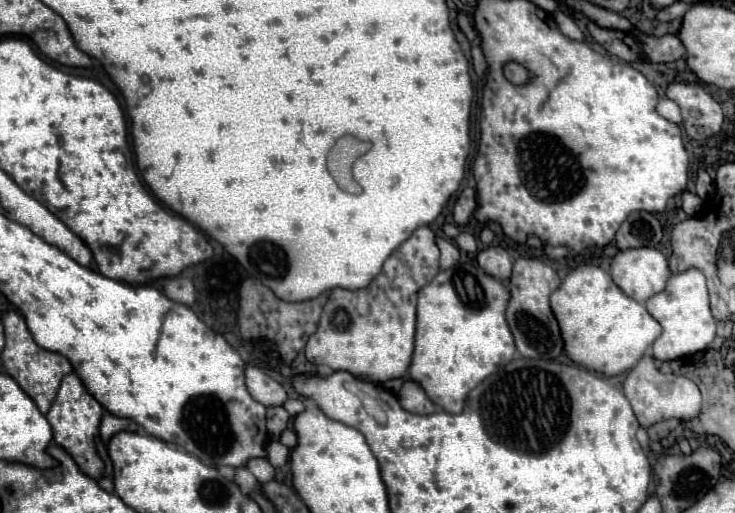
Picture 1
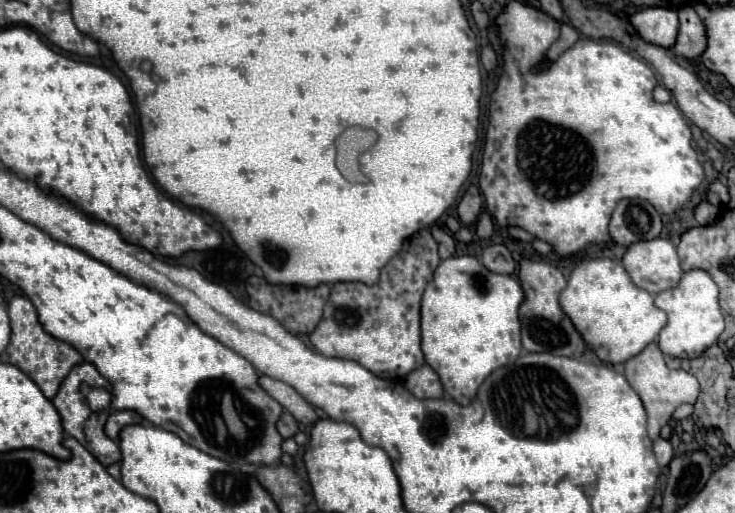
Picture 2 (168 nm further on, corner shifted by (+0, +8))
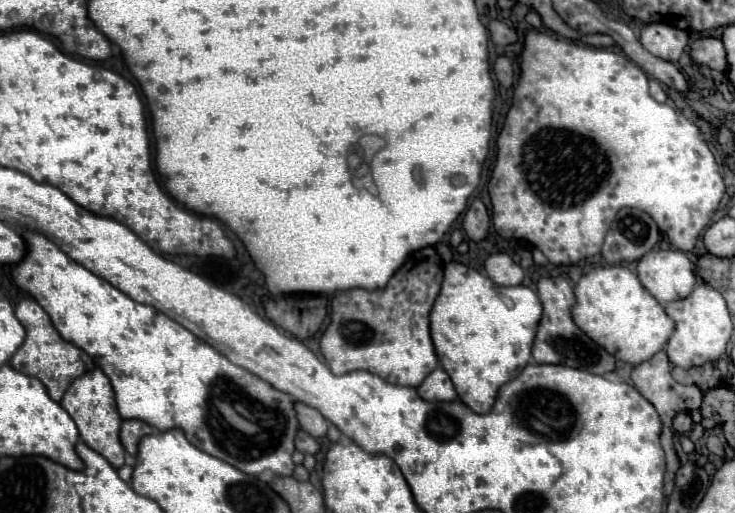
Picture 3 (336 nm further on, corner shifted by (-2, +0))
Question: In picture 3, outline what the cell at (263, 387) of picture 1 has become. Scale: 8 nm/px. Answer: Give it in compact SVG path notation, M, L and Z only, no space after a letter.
M295 403L297 421L303 431L307 431L311 437L323 437L327 433L327 419L313 407L305 403Z

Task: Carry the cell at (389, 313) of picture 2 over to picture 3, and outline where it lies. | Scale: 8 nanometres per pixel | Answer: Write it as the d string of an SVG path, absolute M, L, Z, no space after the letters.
M423 247L415 251L403 267L389 279L387 287L377 291L351 289L333 295L331 299L331 321L321 337L319 349L327 359L331 371L335 375L343 375L349 371L369 371L377 373L381 379L393 385L409 385L419 387L419 383L439 365L435 357L435 349L429 335L429 311L433 307L435 297L439 295L443 279L443 261L433 247Z

